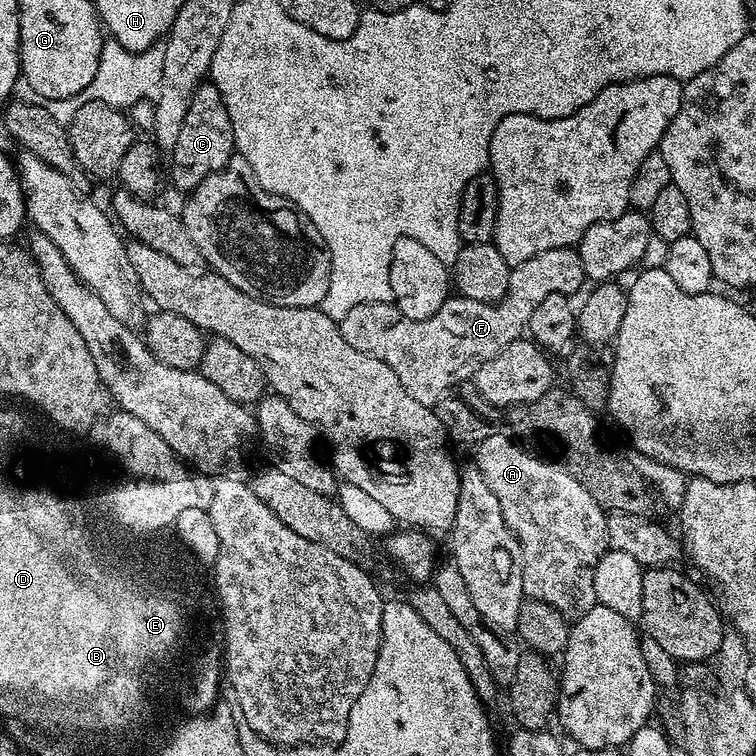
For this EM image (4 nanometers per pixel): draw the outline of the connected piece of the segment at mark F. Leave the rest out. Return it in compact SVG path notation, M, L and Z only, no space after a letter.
M575 247L555 248L546 250L530 262L522 262L515 265L509 274L509 289L506 294L496 304L486 302L474 302L459 294L449 298L441 309L433 317L426 321L411 321L399 312L395 303L386 304L362 304L354 306L344 318L338 321L342 338L354 346L354 350L362 350L370 358L378 358L378 362L386 362L394 374L398 374L398 382L406 386L406 394L414 398L414 402L434 406L444 396L453 391L455 384L460 384L463 380L471 381L475 370L479 364L494 358L510 342L521 339L525 335L530 314L539 306L549 294L562 294L571 297L572 292L576 292L586 284L586 277L582 270L582 258Z

